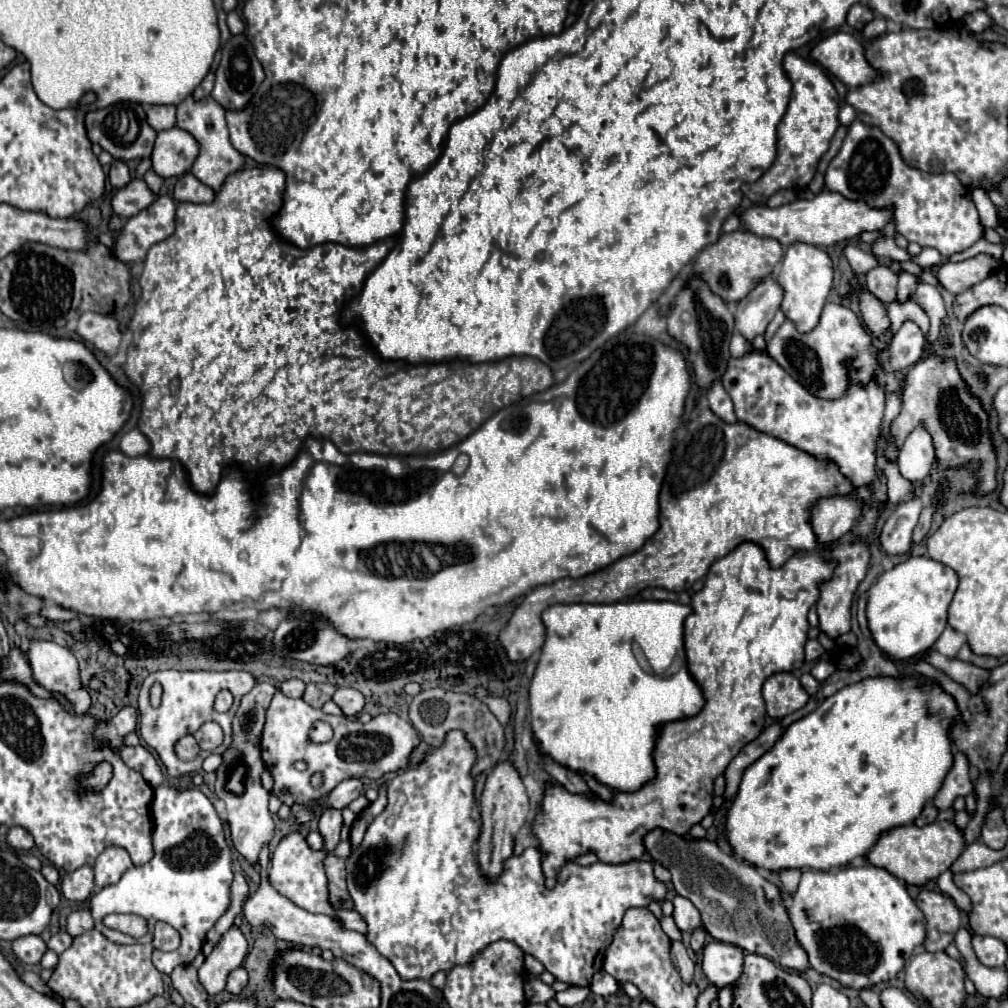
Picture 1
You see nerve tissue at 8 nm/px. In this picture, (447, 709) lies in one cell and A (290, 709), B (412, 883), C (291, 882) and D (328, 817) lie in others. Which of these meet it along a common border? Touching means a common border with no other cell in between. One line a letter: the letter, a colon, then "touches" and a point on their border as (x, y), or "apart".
A: touches (412, 724)
B: touches (468, 743)
C: apart
D: apart

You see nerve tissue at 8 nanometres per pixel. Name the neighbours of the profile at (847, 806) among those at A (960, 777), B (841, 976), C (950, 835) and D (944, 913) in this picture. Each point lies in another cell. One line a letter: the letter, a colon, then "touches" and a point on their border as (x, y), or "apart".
A: touches (946, 774)
B: touches (823, 870)
C: touches (885, 832)
D: apart

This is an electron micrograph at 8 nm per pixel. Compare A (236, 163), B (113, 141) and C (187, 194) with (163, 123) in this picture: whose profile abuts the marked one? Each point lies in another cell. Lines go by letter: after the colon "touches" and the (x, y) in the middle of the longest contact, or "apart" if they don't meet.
A: touches (176, 115)
B: touches (147, 120)
C: apart

